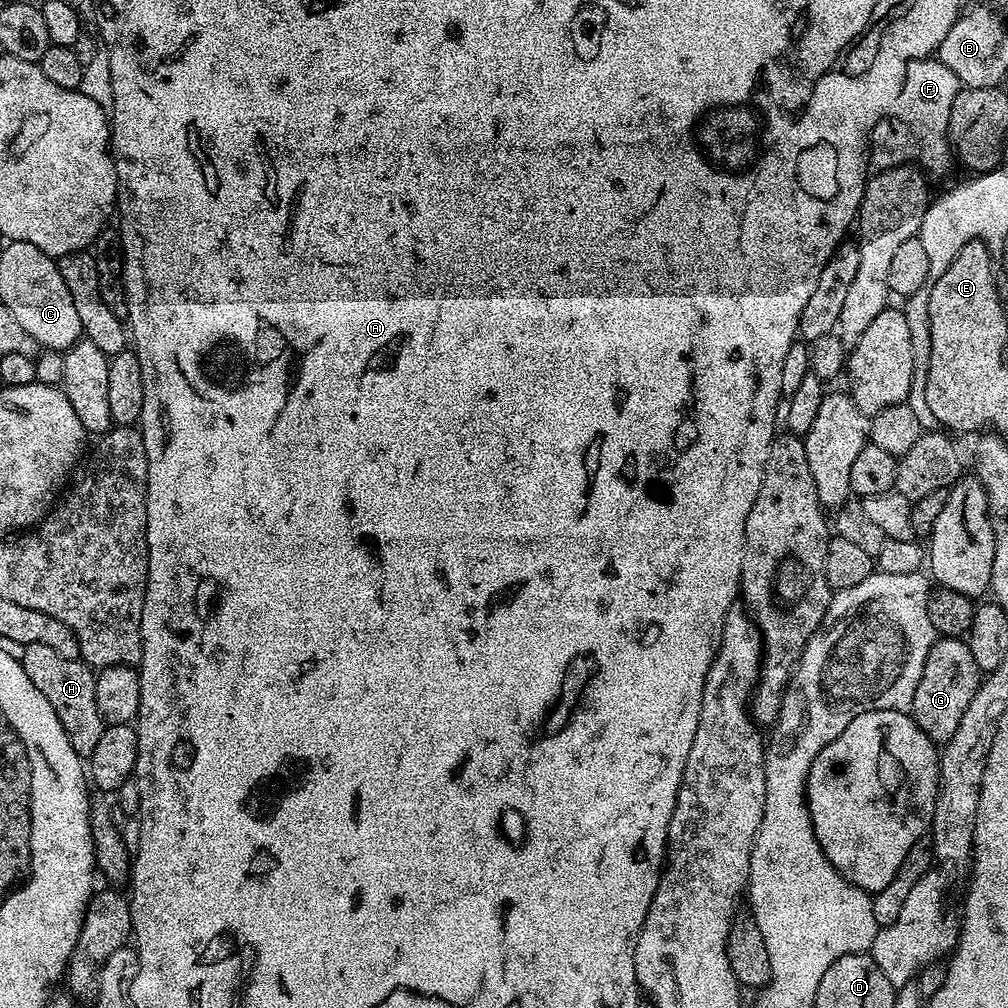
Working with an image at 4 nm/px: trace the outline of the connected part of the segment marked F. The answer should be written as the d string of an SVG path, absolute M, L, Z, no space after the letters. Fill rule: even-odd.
M939 58L910 62L898 98L872 128L870 160L877 169L895 168L905 162L925 173L944 172L954 164L954 149L948 139L950 106L961 90L960 79Z

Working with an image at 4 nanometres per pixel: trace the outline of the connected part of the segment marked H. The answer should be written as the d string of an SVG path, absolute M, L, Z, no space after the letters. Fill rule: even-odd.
M41 644L23 645L22 663L30 682L38 686L38 691L46 697L46 702L54 706L54 714L58 714L58 722L62 722L62 730L66 730L66 738L70 738L70 746L82 758L94 754L94 746L98 746L98 738L102 738L106 727L104 719L98 714L96 701L96 672L89 668L83 660L62 658L51 646Z

